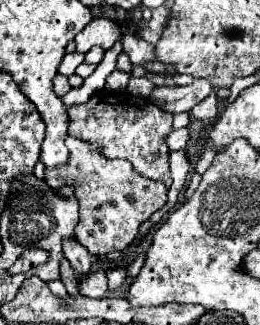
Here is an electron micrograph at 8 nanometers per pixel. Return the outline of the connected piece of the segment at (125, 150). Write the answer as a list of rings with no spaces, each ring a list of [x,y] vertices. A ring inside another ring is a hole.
[[[103,93],[91,95],[87,103],[73,105],[67,109],[69,113],[69,135],[83,139],[87,143],[99,143],[103,155],[109,159],[127,159],[133,167],[147,179],[163,181],[171,187],[169,173],[169,149],[165,137],[173,131],[173,115],[153,105],[149,99],[133,97],[133,95],[115,95],[105,97]]]

